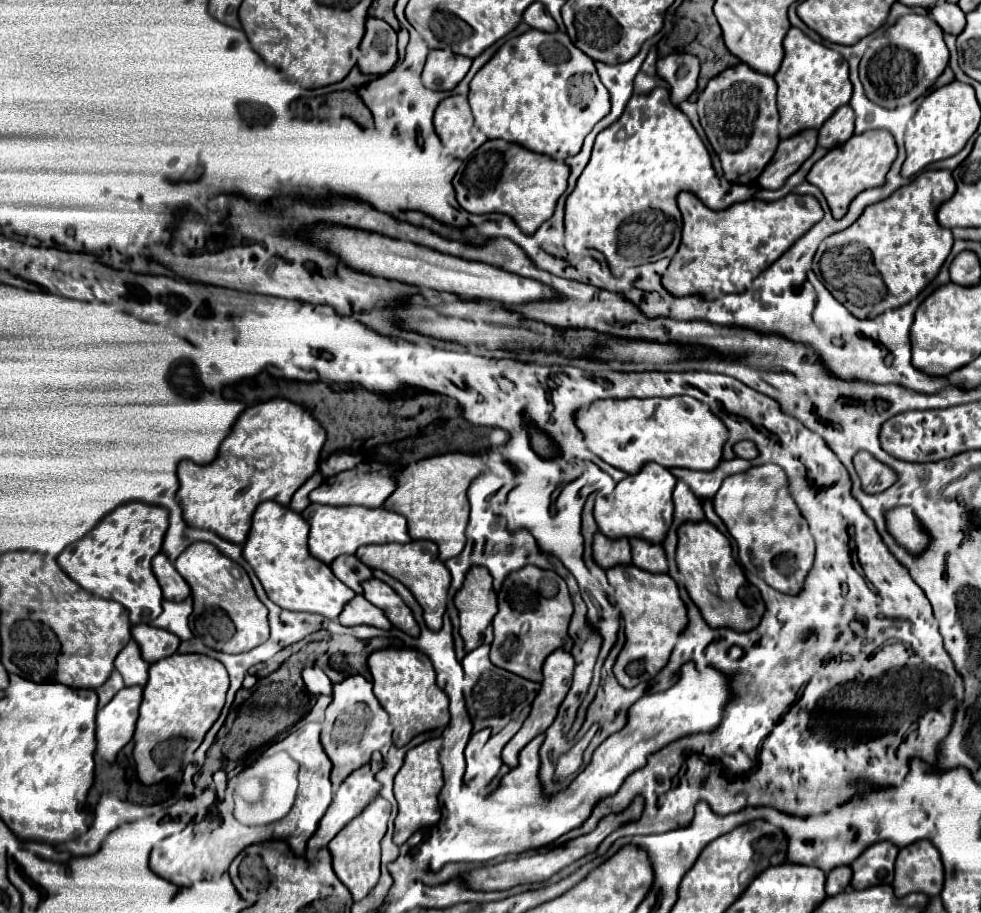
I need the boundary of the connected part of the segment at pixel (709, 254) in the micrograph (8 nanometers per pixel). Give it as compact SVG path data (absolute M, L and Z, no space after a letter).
M683 191L677 197L679 211L683 215L683 237L679 251L671 259L665 277L661 279L663 287L673 295L673 297L685 297L685 295L699 295L703 299L711 299L721 293L741 293L747 291L747 287L753 283L753 279L767 269L773 261L777 261L801 235L805 235L815 223L823 219L823 209L819 201L813 195L795 195L789 193L787 197L779 201L759 201L759 199L749 199L731 205L725 211L711 211L701 201Z

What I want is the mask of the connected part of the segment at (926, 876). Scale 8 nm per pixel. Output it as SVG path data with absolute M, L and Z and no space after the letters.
M915 841L899 851L893 889L897 897L905 897L909 893L925 893L935 897L941 893L943 863L933 843Z

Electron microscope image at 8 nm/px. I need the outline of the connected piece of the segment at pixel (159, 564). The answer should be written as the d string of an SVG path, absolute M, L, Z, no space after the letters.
M165 553L157 555L157 559L153 559L153 571L161 583L165 599L183 601L191 595L189 583L179 575L179 571L175 569L175 565L169 561L169 557Z

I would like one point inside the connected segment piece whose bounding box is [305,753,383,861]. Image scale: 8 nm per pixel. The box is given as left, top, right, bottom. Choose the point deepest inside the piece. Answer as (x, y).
(358, 790)

